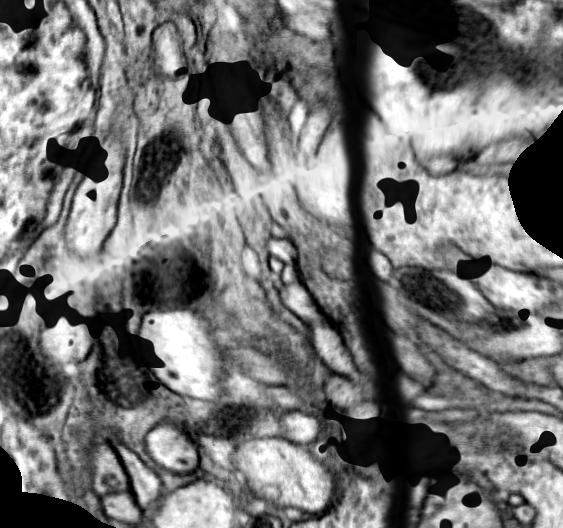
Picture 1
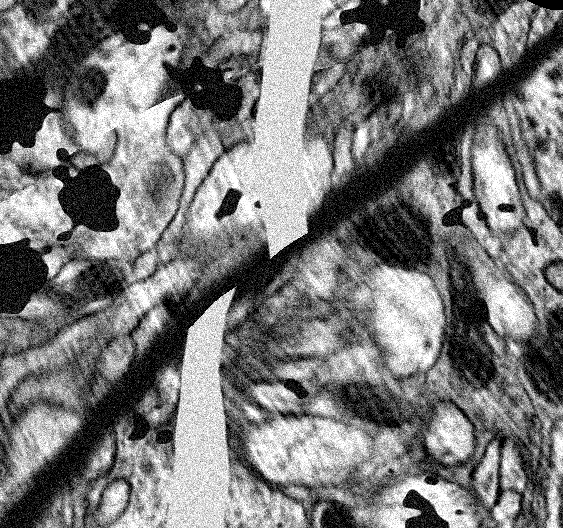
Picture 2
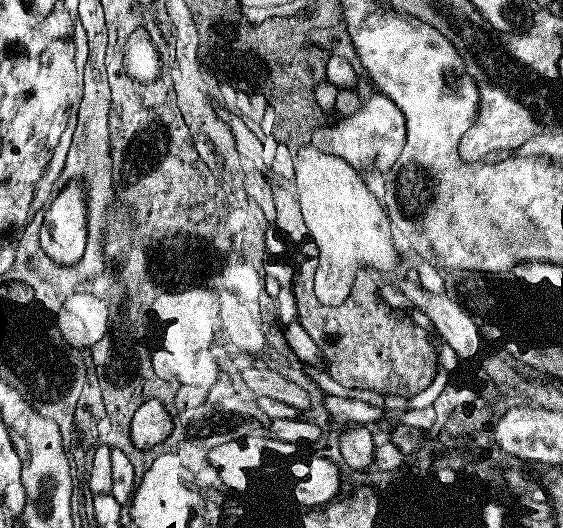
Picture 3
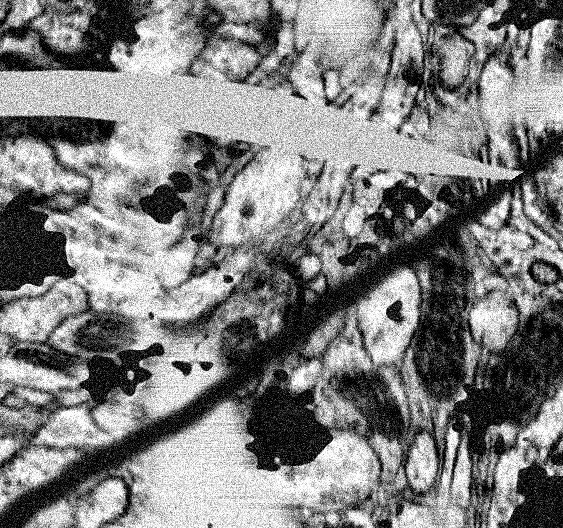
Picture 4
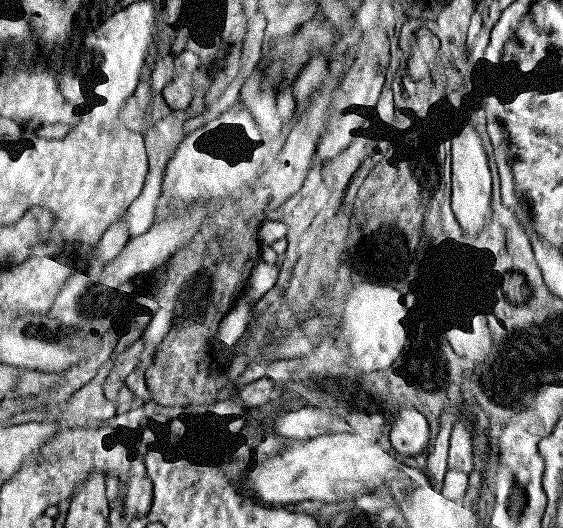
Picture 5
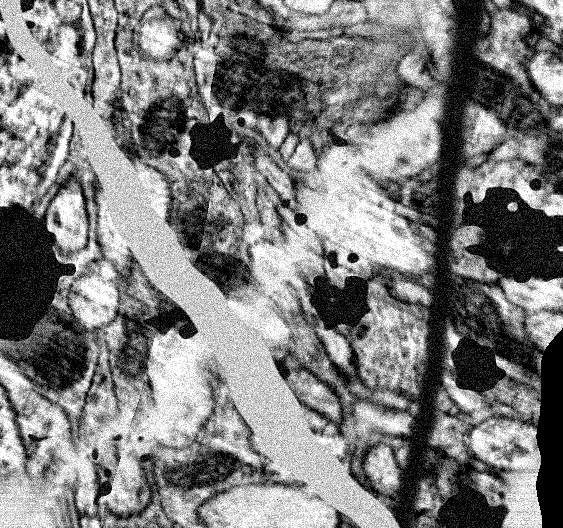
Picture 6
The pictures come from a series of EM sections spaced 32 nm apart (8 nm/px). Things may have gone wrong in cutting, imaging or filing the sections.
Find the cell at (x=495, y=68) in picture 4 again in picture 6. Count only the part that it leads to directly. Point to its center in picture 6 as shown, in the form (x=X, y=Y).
(x=66, y=224)

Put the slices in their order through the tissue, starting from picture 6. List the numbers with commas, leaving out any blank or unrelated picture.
6, 3, 2, 1, 5, 4

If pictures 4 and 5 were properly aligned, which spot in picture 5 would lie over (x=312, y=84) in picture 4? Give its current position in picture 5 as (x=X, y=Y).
(x=265, y=99)

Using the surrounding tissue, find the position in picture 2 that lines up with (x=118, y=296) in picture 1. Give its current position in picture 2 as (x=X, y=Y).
(x=450, y=262)

